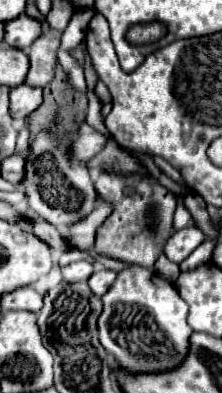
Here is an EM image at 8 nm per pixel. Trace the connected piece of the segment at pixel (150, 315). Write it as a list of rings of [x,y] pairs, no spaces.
[[[130,266],[126,270],[118,272],[114,286],[102,296],[102,302],[104,302],[104,312],[100,314],[98,330],[100,330],[102,346],[106,348],[110,358],[114,358],[114,362],[118,364],[118,366],[112,366],[112,374],[116,372],[116,368],[120,368],[128,374],[170,372],[182,364],[182,360],[186,358],[186,354],[190,350],[190,336],[194,330],[186,322],[188,306],[178,296],[176,288],[170,282],[166,282],[164,278],[160,278],[158,274],[154,274],[148,268]]]

